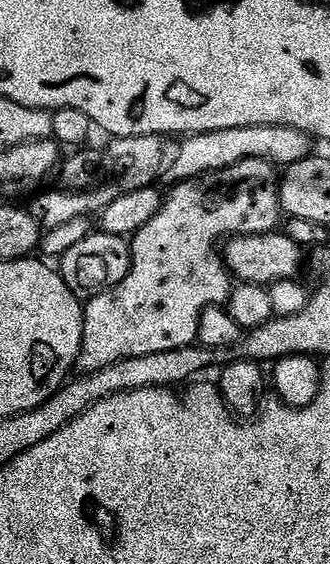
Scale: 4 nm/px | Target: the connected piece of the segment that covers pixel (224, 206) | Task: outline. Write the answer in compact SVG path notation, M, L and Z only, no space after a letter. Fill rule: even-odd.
M239 161L239 165L231 165L231 169L188 179L176 184L170 191L173 192L164 196L155 217L151 217L151 221L147 221L147 225L143 225L143 229L131 237L133 260L127 277L123 277L123 281L119 281L119 285L107 293L84 304L83 341L77 358L77 367L82 372L107 369L107 365L115 365L115 361L127 361L131 357L147 357L151 353L167 353L171 349L194 346L201 314L209 307L228 304L229 293L235 286L225 267L219 244L226 237L234 235L268 235L276 232L283 219L279 171L267 161Z

